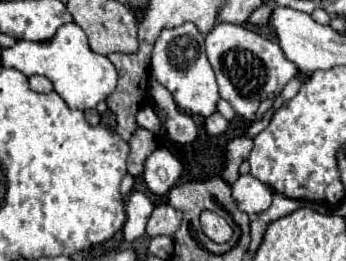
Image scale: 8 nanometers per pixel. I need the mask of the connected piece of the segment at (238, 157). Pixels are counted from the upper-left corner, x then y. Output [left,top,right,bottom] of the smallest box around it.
[222,137,252,183]

